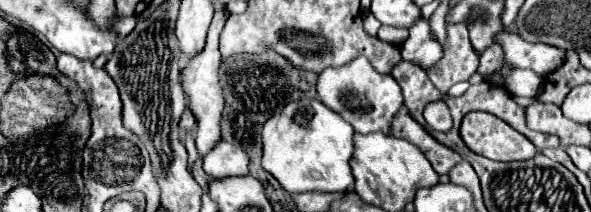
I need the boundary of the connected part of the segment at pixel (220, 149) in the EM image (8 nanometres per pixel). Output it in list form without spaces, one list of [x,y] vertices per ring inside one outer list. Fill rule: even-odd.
[[[220,140],[202,162],[202,170],[214,178],[220,176],[246,176],[248,174],[248,156],[242,148]]]

